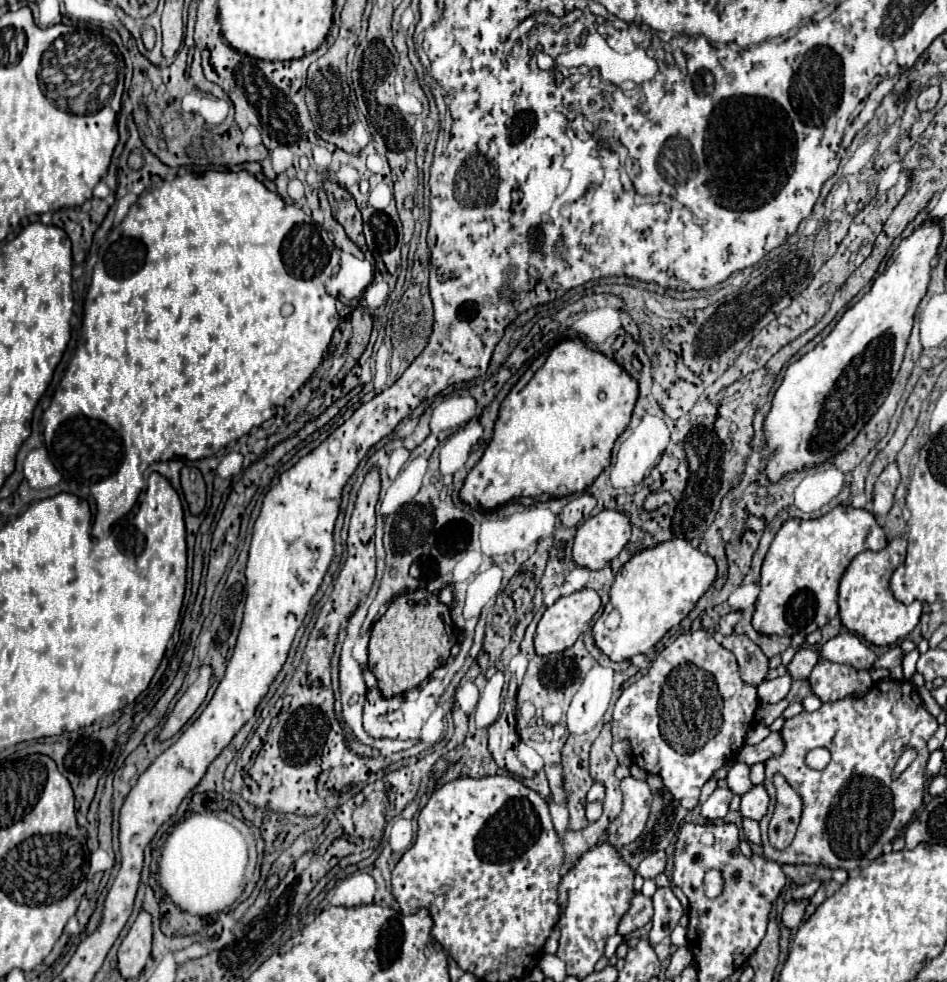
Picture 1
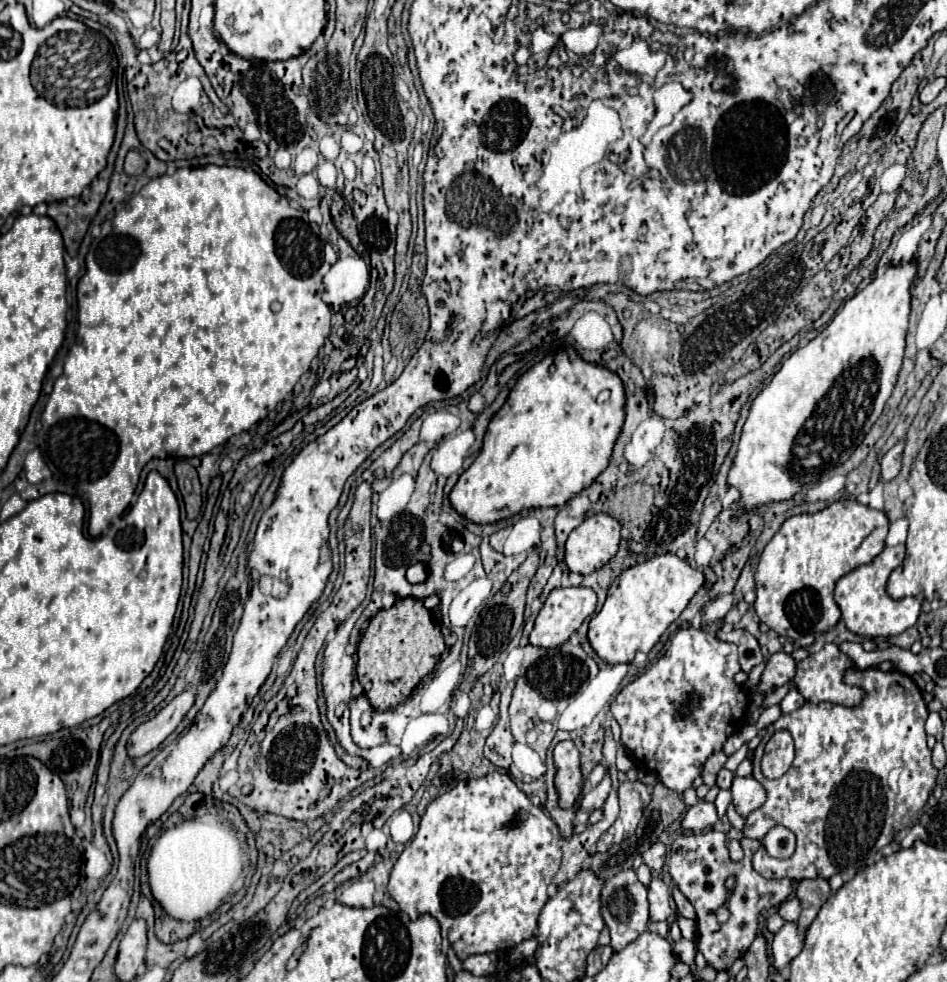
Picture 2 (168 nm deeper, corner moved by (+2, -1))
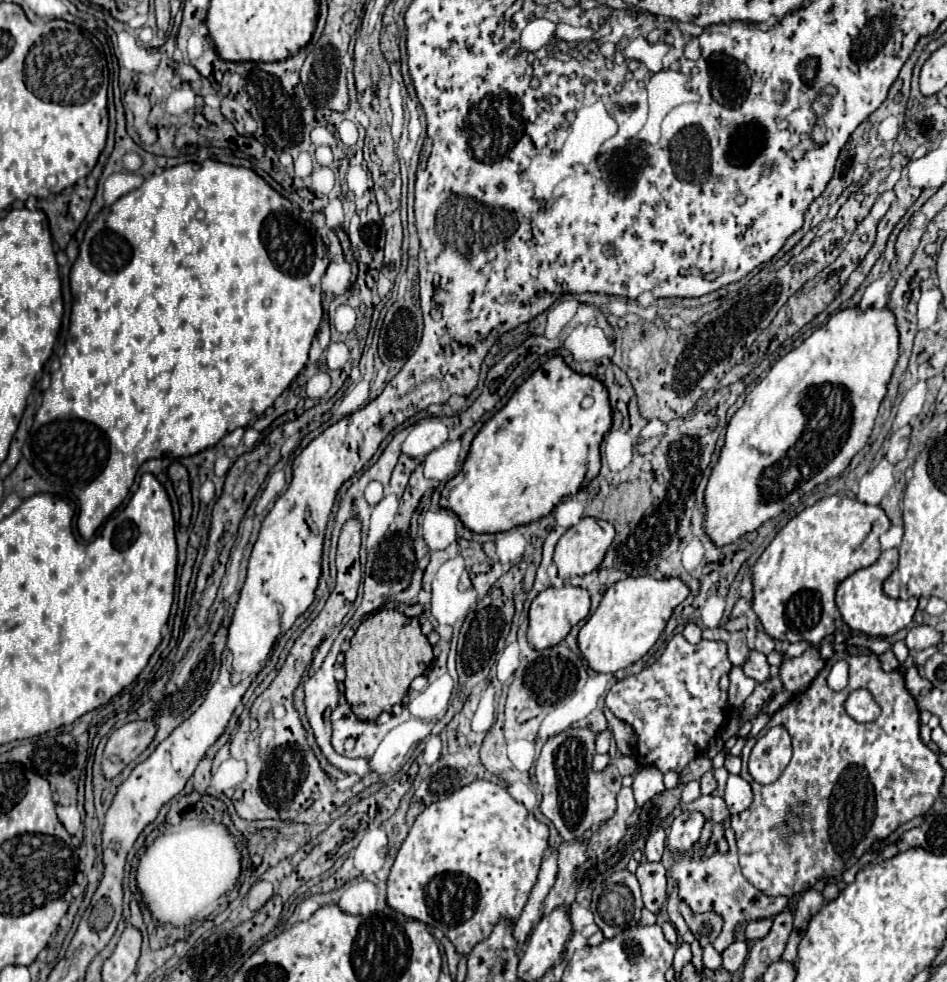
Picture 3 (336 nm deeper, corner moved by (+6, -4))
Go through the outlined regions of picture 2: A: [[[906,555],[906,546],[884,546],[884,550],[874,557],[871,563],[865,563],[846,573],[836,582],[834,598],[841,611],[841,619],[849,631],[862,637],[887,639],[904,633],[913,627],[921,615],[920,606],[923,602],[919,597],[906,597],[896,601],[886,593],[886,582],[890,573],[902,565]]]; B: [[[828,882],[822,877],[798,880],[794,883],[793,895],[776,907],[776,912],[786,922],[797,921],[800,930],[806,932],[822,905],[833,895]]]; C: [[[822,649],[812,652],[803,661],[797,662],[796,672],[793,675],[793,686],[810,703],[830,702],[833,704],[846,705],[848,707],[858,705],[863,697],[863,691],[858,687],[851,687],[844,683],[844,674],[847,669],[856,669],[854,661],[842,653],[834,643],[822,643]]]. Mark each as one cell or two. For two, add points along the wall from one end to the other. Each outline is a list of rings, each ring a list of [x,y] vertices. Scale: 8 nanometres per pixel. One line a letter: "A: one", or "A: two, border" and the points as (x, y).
A: one
B: two, border (793, 895), (799, 900), (800, 904), (797, 920)
C: one

